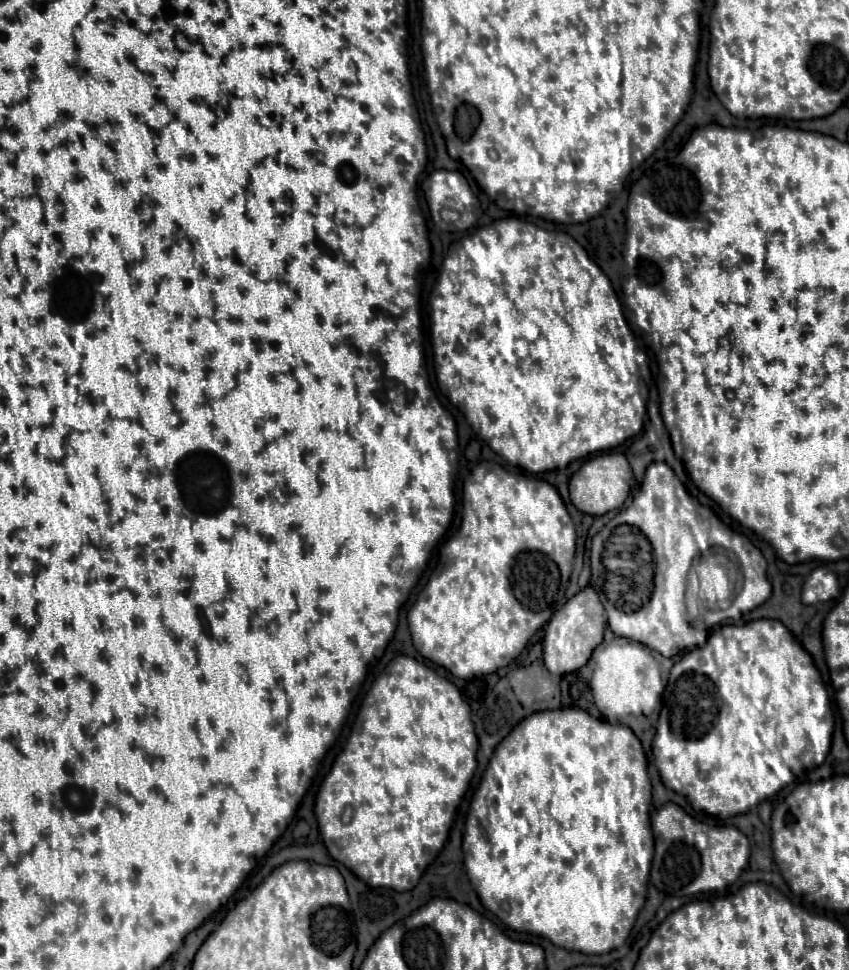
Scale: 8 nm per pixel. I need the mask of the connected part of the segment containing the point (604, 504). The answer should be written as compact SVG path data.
M599 453L589 457L571 477L569 493L573 505L589 515L605 515L611 509L617 509L625 503L629 489L631 489L633 471L623 453Z

